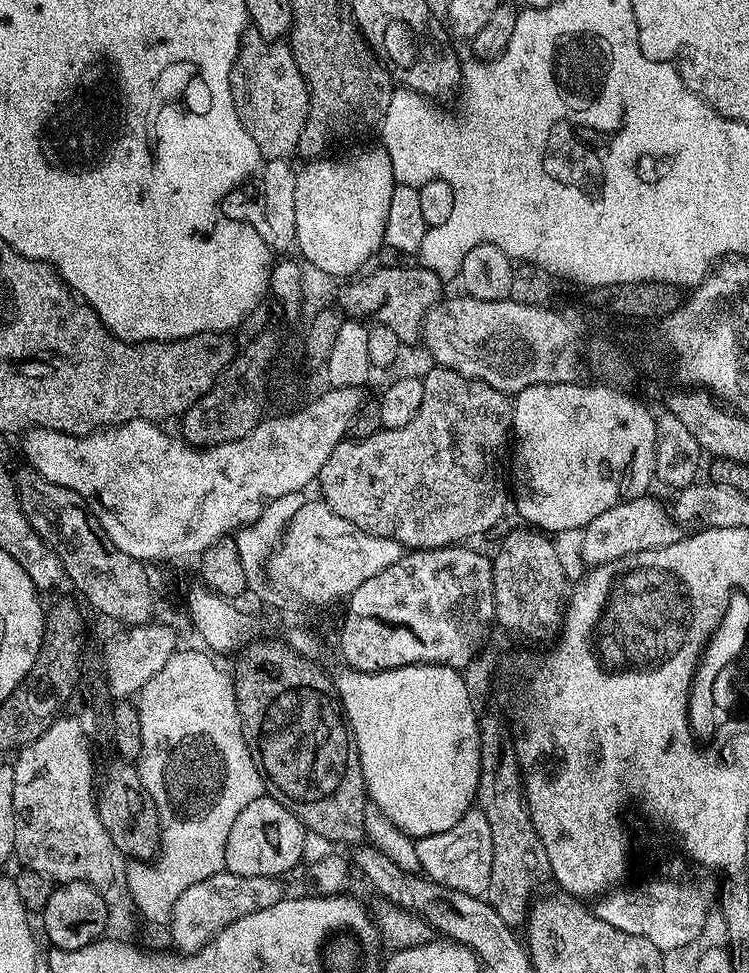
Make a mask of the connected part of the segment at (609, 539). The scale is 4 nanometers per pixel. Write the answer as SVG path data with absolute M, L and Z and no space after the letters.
M651 495L639 496L637 500L624 502L606 510L606 514L598 514L594 522L590 522L582 530L584 536L580 540L580 556L588 566L613 564L629 556L637 556L651 548L665 548L682 538L682 531L666 516L662 505L651 500Z

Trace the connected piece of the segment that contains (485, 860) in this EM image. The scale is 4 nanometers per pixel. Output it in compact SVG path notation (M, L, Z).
M474 806L450 830L430 834L415 841L420 863L419 871L427 874L434 883L465 890L487 890L490 886L490 866L494 858L494 838L490 838L490 822L479 806Z

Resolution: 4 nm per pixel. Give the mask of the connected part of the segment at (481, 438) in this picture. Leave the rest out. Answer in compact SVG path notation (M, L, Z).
M432 366L428 373L423 373L424 393L422 394L422 406L418 406L418 414L406 422L401 428L381 428L379 432L370 434L365 440L353 440L345 438L334 446L330 458L326 458L326 466L322 466L318 477L320 484L319 495L324 503L334 510L346 522L358 526L358 530L366 530L366 534L374 534L378 538L390 538L394 542L403 544L410 550L425 550L427 548L447 548L468 542L471 536L480 536L488 532L504 516L504 511L510 508L510 484L506 479L506 464L504 468L504 455L510 452L510 437L512 436L512 406L513 401L509 393L494 390L481 380L475 380L469 376L458 374L449 368Z

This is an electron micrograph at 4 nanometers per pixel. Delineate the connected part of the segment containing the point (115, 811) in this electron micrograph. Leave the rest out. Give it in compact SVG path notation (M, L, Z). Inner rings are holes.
M116 762L108 772L108 781L98 790L96 809L121 857L129 856L132 862L155 861L160 850L160 819L158 810L142 784L139 771L131 763Z

